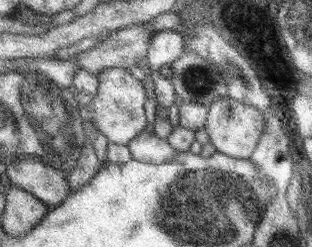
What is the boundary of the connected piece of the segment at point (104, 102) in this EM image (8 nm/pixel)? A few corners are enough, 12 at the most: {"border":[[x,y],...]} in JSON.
{"border":[[129,69],[98,72],[87,118],[109,142],[146,128],[146,88]]}

